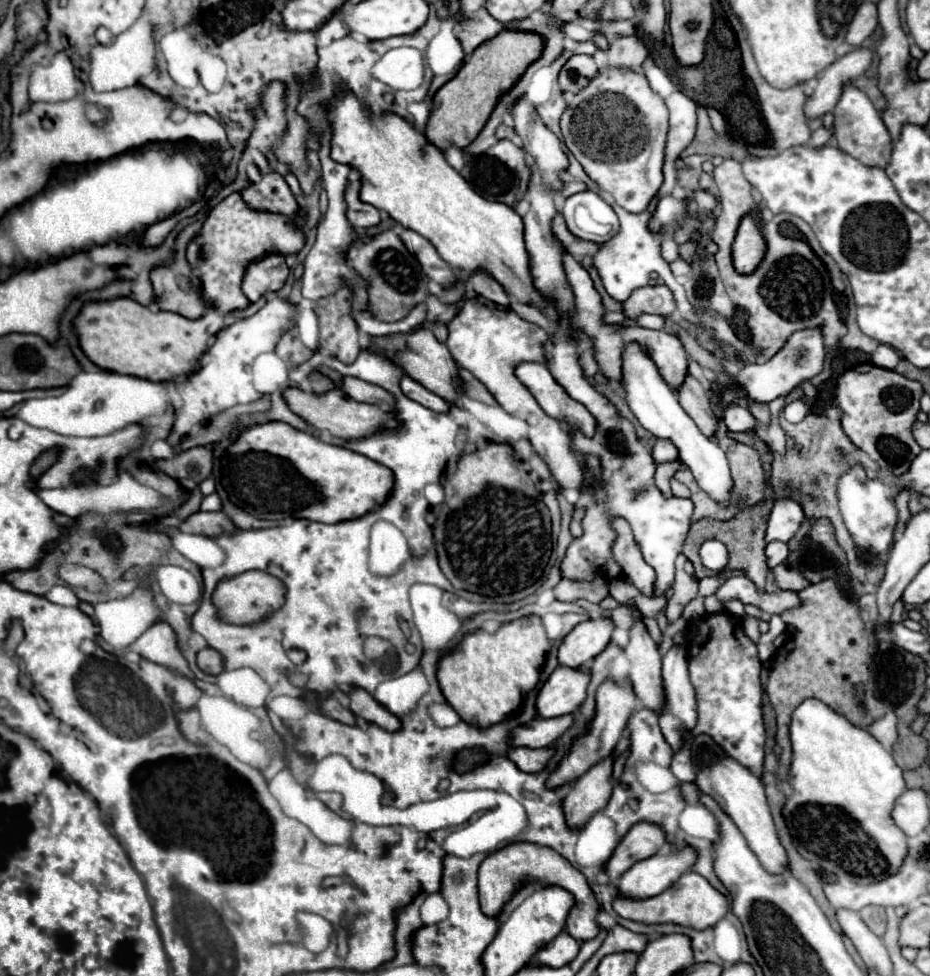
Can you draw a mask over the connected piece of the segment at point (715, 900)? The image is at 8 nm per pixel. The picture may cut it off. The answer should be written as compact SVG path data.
M687 871L679 877L677 883L673 883L661 895L649 899L629 899L625 895L617 895L613 899L613 909L625 919L641 923L679 923L693 929L707 929L713 927L721 917L725 917L725 913L729 911L729 903L727 897L721 895L703 875Z

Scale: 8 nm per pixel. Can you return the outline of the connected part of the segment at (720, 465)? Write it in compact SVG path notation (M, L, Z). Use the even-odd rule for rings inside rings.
M631 343L623 353L623 389L625 389L627 403L629 403L631 411L635 413L635 417L639 419L639 423L651 435L671 439L679 449L679 459L691 469L699 487L719 507L729 507L729 499L731 499L731 491L733 491L733 479L731 479L729 463L727 463L723 449L699 431L699 427L693 423L693 419L677 403L677 395L661 379L655 363L635 343Z

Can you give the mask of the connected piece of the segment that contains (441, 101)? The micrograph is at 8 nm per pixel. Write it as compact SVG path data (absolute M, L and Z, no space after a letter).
M503 29L493 39L481 43L461 71L435 93L425 137L439 149L453 145L465 149L479 135L501 95L507 93L521 79L527 67L541 57L543 47L545 39L539 33L511 29Z

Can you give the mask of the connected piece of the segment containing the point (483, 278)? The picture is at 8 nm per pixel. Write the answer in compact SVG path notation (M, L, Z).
M483 271L473 273L469 283L473 285L473 289L475 289L479 295L483 295L483 297L487 297L487 299L491 299L491 301L503 305L503 307L509 307L509 303L511 303L509 295L505 293L505 289L503 289L495 279L491 279L487 273L483 273Z

